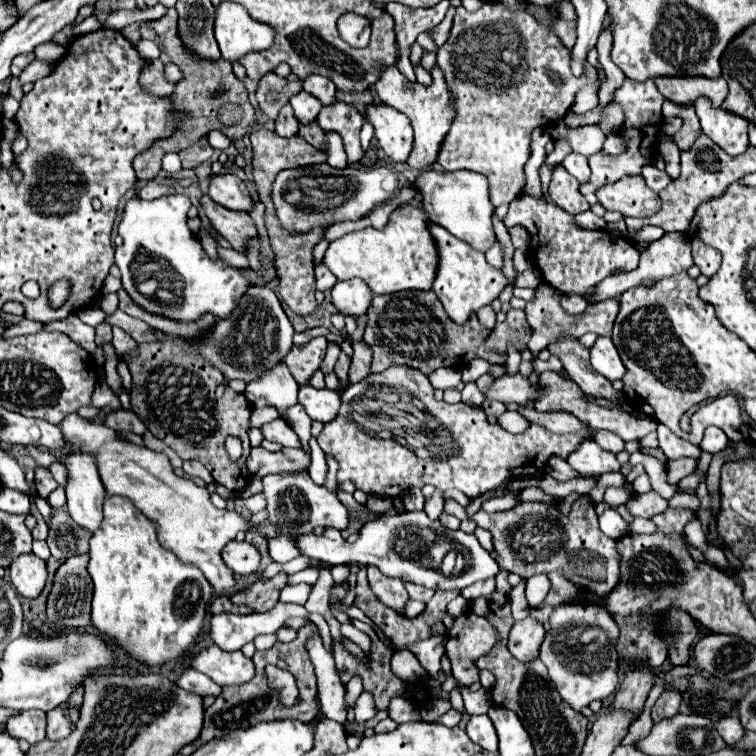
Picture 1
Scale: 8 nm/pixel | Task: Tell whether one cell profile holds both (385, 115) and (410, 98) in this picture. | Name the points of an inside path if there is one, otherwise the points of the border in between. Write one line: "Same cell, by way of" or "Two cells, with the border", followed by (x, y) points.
Two cells, with the border (382, 101), (402, 112), (410, 120), (414, 138), (412, 150), (411, 153), (408, 153), (408, 160), (406, 162)

